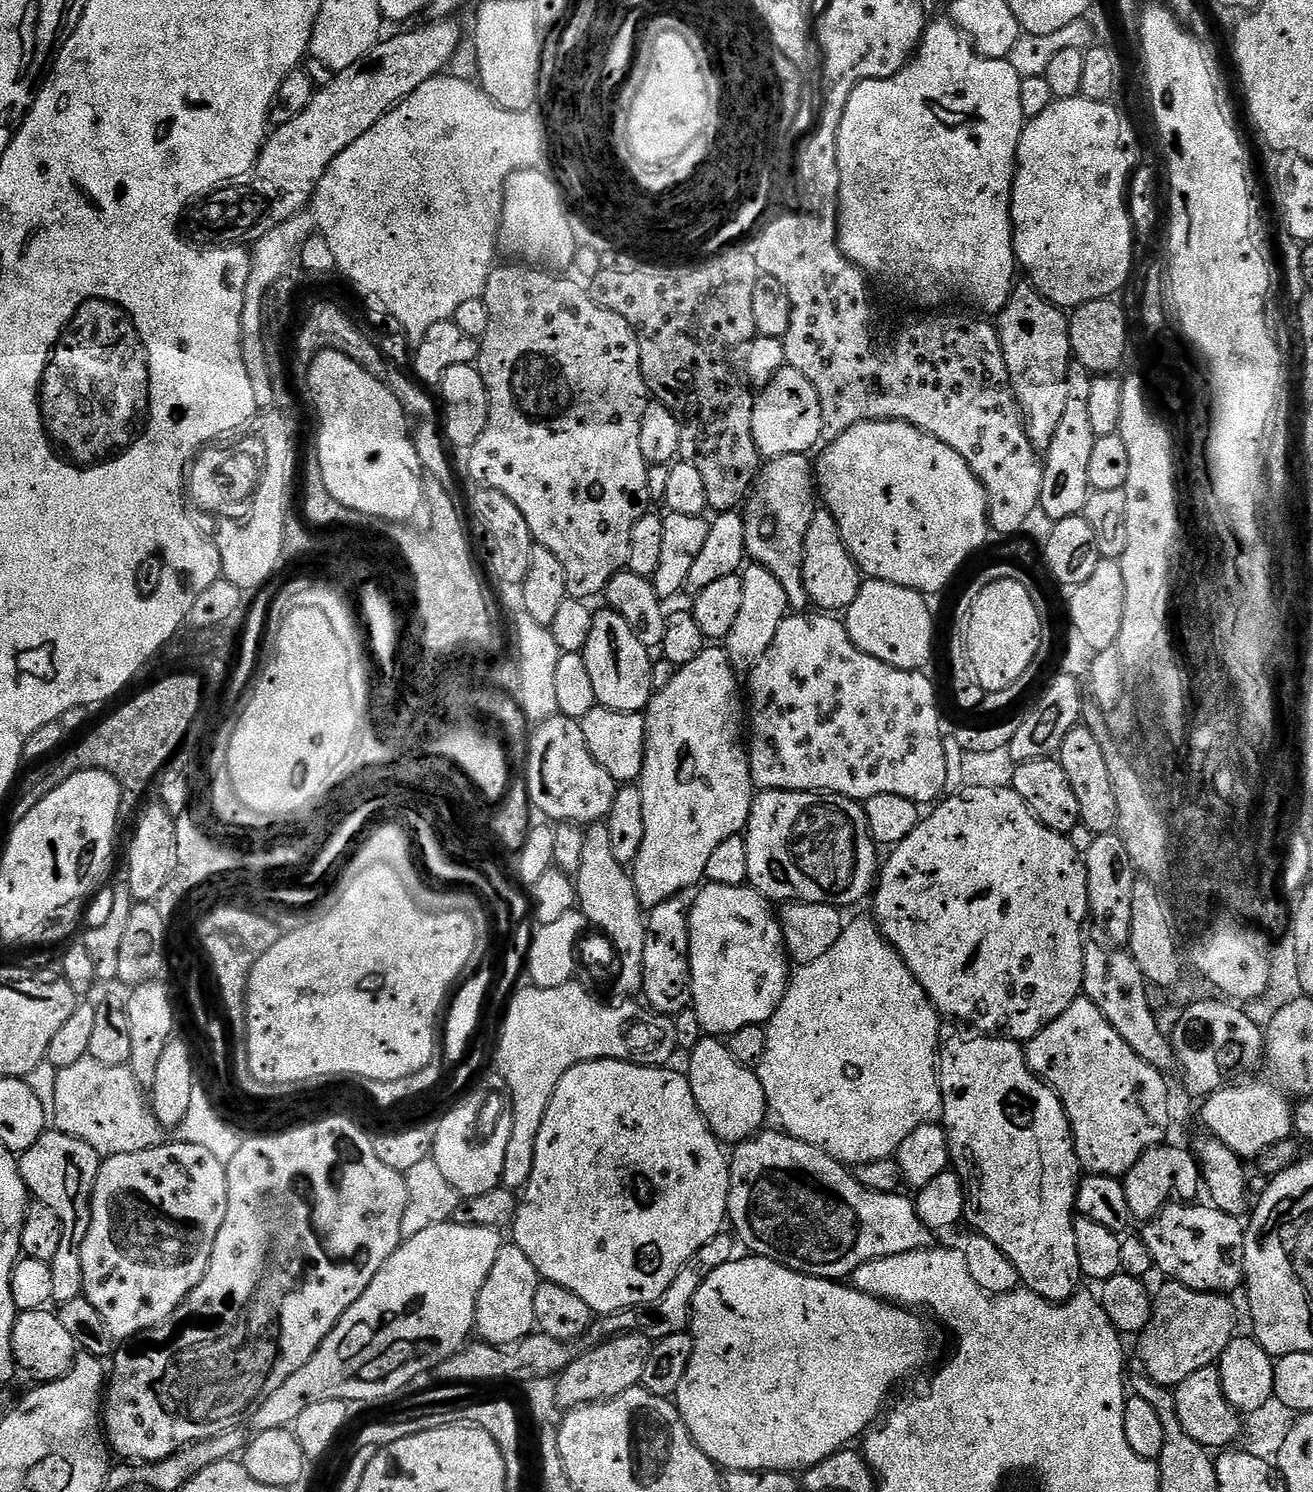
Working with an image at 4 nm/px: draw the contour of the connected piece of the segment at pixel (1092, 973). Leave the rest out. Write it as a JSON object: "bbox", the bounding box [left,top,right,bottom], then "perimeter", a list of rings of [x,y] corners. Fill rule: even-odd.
{"bbox":[1083,944,1173,1070],"perimeter":[[[1104,944],[1084,945],[1084,987],[1083,995],[1102,1010],[1102,1014],[1122,1034],[1126,1046],[1134,1050],[1150,1066],[1161,1070],[1173,1067],[1172,1041],[1162,1029],[1156,1025],[1158,1016],[1150,1010],[1146,1002],[1146,990],[1148,984],[1145,981],[1142,970],[1138,970],[1138,962],[1132,957],[1131,952],[1120,946]]]}

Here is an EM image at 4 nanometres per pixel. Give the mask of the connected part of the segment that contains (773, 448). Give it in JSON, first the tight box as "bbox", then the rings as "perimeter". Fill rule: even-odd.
{"bbox":[752,366,824,457],"perimeter":[[[787,366],[774,374],[774,378],[763,385],[756,396],[756,405],[752,408],[752,429],[756,451],[761,457],[811,453],[811,448],[821,443],[824,423],[818,390],[814,390],[810,378]]]}

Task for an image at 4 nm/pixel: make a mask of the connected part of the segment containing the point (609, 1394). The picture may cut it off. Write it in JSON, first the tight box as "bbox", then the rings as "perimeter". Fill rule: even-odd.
{"bbox":[555,1332,653,1410],"perimeter":[[[625,1332],[589,1347],[589,1352],[581,1351],[576,1360],[555,1377],[557,1405],[561,1409],[571,1410],[582,1404],[601,1404],[637,1387],[642,1378],[642,1369],[646,1367],[646,1358],[650,1358],[652,1345],[653,1341],[642,1332]]]}

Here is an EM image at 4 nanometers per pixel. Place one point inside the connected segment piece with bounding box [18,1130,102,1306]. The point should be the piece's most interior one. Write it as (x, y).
(59, 1170)

